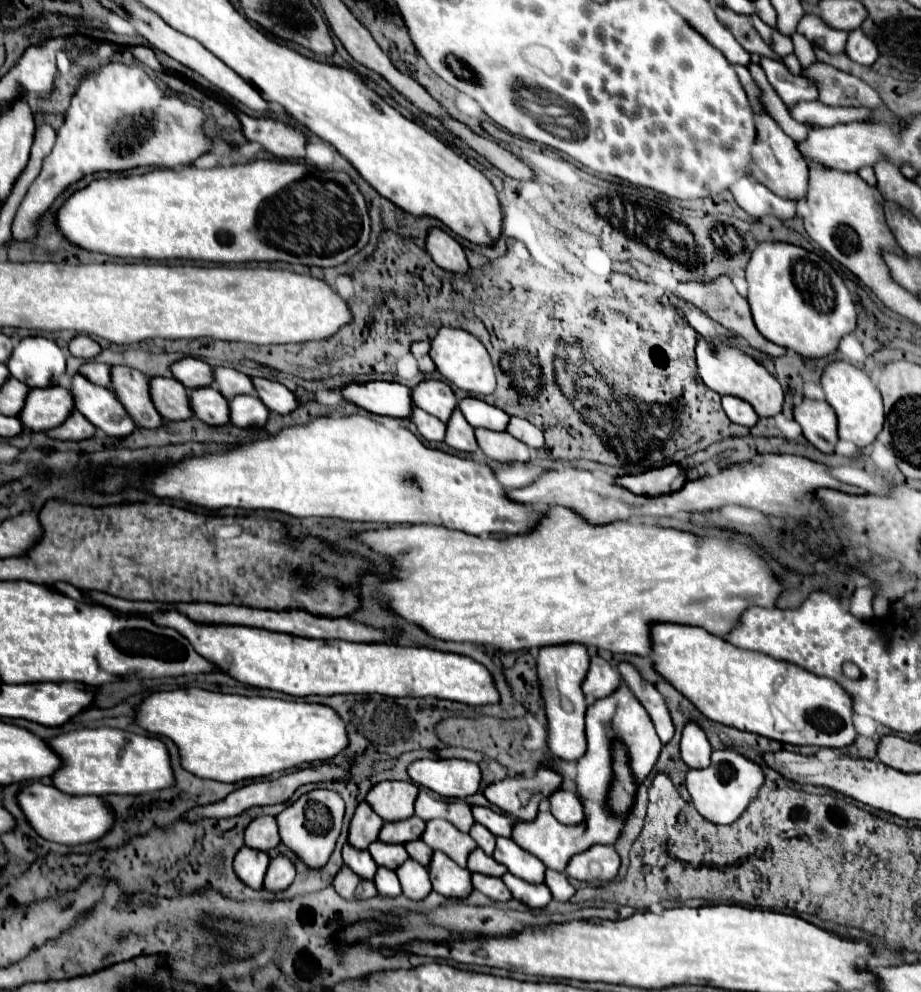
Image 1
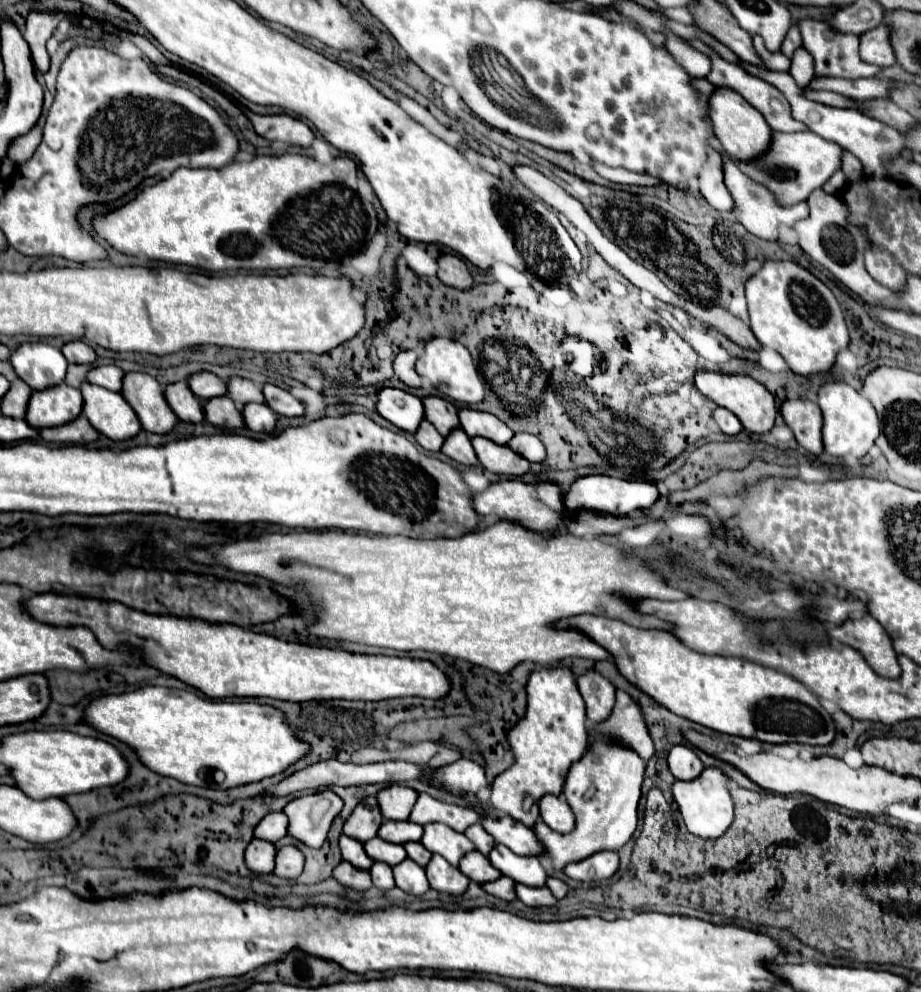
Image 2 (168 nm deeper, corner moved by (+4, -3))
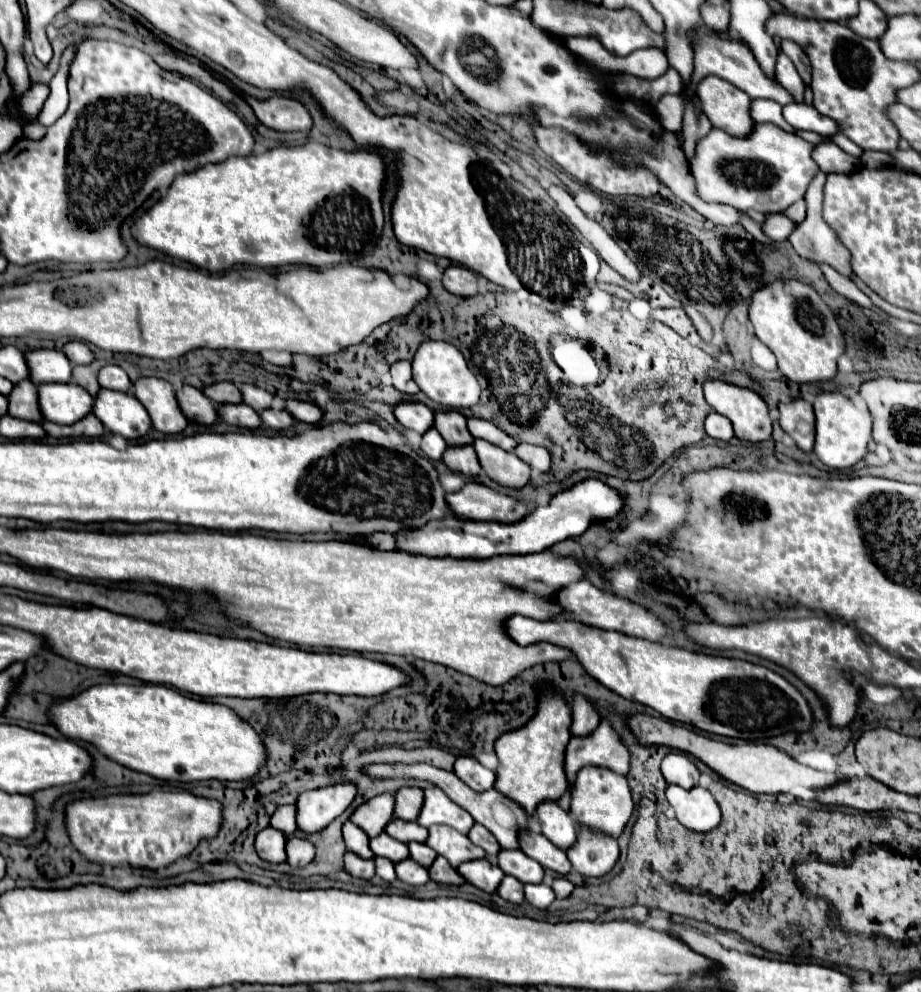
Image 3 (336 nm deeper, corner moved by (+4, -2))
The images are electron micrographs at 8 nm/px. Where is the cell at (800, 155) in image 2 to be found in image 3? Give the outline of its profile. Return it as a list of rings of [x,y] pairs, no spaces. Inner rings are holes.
[[[756,124],[744,138],[734,138],[724,130],[712,128],[708,136],[696,142],[696,152],[690,160],[696,196],[704,202],[728,204],[742,212],[784,212],[790,204],[804,198],[808,184],[818,174],[812,148],[810,142],[796,134],[782,132],[774,124]]]

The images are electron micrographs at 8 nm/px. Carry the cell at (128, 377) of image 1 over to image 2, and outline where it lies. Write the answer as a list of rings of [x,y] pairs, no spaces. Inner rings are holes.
[[[126,373],[122,379],[122,397],[136,411],[142,429],[150,433],[168,433],[176,415],[170,411],[160,383],[146,373]]]

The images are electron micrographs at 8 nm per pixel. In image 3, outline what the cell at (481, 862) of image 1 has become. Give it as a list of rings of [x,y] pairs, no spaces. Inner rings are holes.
[[[488,858],[484,860],[472,860],[472,862],[464,862],[458,866],[458,872],[476,888],[484,890],[484,892],[496,892],[496,888],[500,886],[504,872],[492,864]]]

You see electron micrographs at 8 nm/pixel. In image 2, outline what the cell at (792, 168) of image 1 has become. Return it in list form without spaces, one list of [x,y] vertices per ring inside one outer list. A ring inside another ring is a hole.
[[[726,87],[716,89],[710,97],[710,119],[716,129],[718,141],[724,145],[730,157],[738,159],[740,163],[750,163],[754,159],[760,159],[772,143],[772,129],[768,127],[766,119],[762,119],[760,111],[754,109],[746,99],[742,99],[740,93],[730,91]]]

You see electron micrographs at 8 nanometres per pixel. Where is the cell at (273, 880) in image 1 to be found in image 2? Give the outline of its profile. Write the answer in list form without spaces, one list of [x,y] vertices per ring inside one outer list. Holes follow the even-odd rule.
[[[282,847],[276,853],[274,875],[284,879],[296,879],[302,873],[302,867],[304,867],[304,855],[296,847]]]

